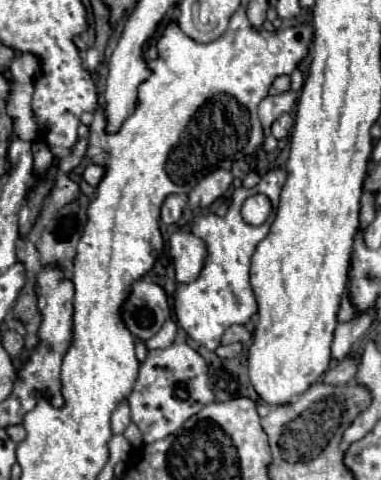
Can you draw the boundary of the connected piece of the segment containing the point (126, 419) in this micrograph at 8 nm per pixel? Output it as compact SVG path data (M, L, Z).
M124 399L124 401L116 407L116 411L112 413L111 429L113 434L124 433L131 421L132 417L130 417L130 407L128 407L128 401Z

